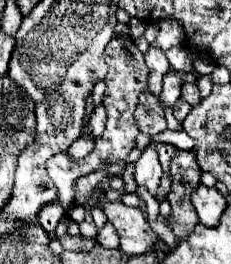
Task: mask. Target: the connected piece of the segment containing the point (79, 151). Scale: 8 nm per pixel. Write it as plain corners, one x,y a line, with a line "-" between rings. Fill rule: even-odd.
92,94
86,96
86,112
84,112
84,128
82,128
82,134
68,148
70,158
84,158
94,148
94,134
92,134
92,130
88,126
88,122
90,122
90,110
94,110

